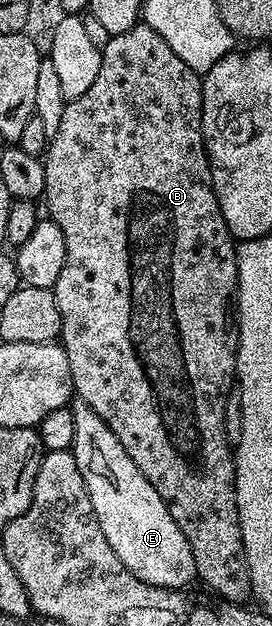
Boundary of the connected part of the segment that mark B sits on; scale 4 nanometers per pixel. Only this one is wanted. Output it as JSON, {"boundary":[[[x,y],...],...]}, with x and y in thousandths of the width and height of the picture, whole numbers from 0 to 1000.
{"boundary":[[[507,35],[467,51],[408,58],[393,65],[401,65],[397,70],[390,72],[382,69],[371,77],[379,86],[371,93],[371,112],[357,112],[357,125],[342,129],[342,137],[327,137],[327,144],[313,144],[313,150],[298,150],[298,157],[243,161],[235,181],[224,184],[224,198],[210,203],[202,217],[184,219],[165,254],[158,256],[165,291],[173,292],[165,321],[173,319],[173,332],[188,337],[176,340],[184,350],[202,351],[210,361],[224,361],[224,367],[239,374],[239,425],[224,425],[224,444],[210,444],[195,462],[210,476],[210,495],[224,495],[224,514],[232,516],[224,551],[239,565],[250,569],[254,589],[265,591],[272,631],[301,644],[338,652],[386,674],[386,681],[401,681],[401,687],[415,687],[415,693],[430,693],[430,706],[445,706],[445,712],[460,712],[460,725],[474,725],[474,732],[489,732],[504,751],[518,751],[518,757],[533,757],[533,764],[548,764],[563,783],[577,783],[577,789],[592,789],[592,796],[607,802],[621,821],[636,821],[636,834],[651,834],[665,853],[680,853],[680,866],[695,866],[695,879],[710,879],[721,922],[735,928],[746,925],[805,950],[794,954],[809,960],[842,965],[904,966],[912,963],[908,957],[919,960],[930,947],[923,944],[923,925],[915,923],[915,904],[901,891],[893,855],[886,853],[886,840],[879,839],[871,796],[864,794],[864,730],[857,727],[857,709],[853,704],[835,704],[835,631],[846,626],[853,631],[857,621],[871,613],[864,605],[864,565],[879,559],[879,526],[871,522],[868,506],[857,503],[857,481],[868,478],[871,462],[879,458],[879,427],[871,425],[871,390],[849,375],[842,361],[827,361],[827,348],[813,342],[813,329],[790,315],[790,299],[776,296],[776,257],[761,254],[761,236],[746,232],[746,129],[735,117],[695,112],[695,105],[680,105],[680,99],[665,99],[665,93],[651,93],[651,86],[636,86],[636,80],[621,80],[621,73],[607,73],[607,64],[599,59],[581,58],[577,48],[555,46],[540,37]]]}

